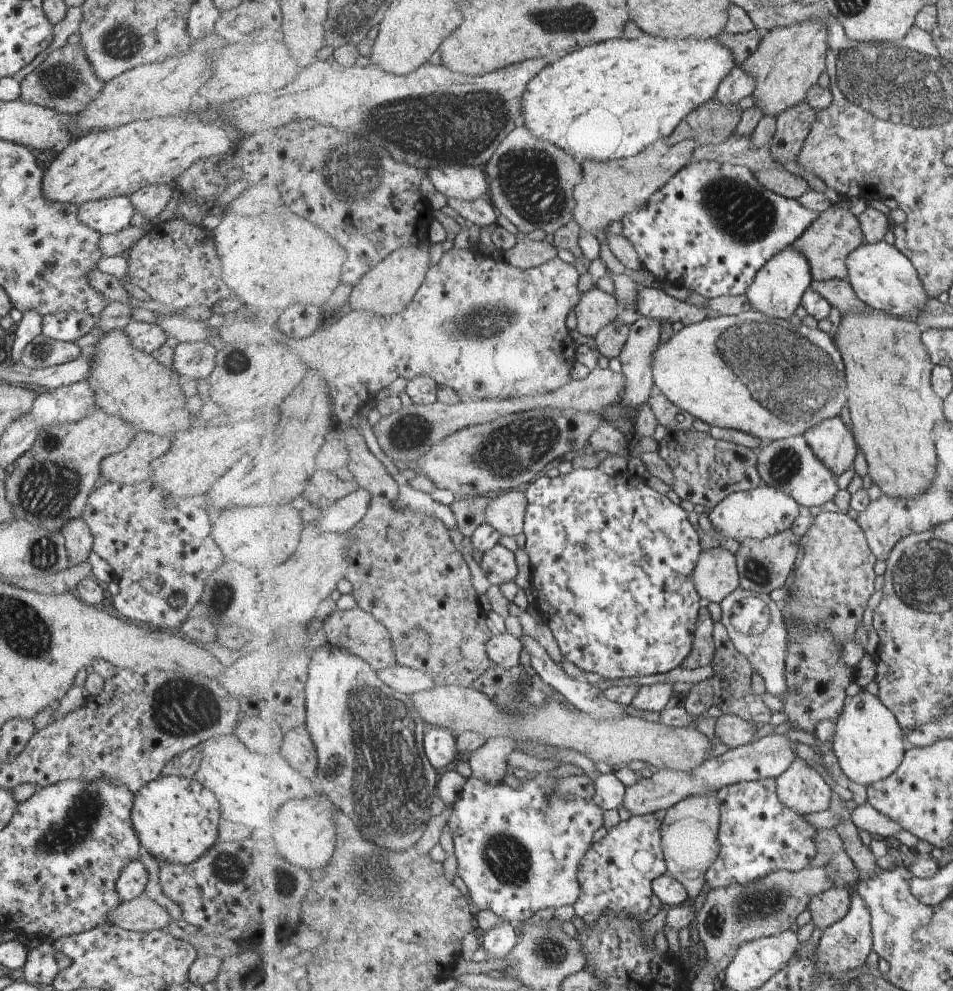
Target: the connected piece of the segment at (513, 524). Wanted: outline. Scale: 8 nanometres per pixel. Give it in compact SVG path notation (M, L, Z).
M514 489L491 501L486 522L491 523L502 535L519 536L524 532L528 514L528 496L525 490Z

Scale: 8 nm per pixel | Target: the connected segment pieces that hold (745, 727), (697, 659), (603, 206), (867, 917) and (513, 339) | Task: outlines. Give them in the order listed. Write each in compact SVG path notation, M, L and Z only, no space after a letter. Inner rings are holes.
M723 714L717 719L715 737L725 748L736 748L753 743L753 734L759 729L746 717Z
M704 603L700 610L692 654L688 656L681 668L693 670L693 668L701 668L701 666L711 667L713 665L714 656L717 653L713 628L715 628L713 616L711 616L709 608Z
M665 137L629 158L584 161L583 182L574 190L577 201L574 220L582 229L592 233L599 228L607 228L611 222L621 221L626 214L646 205L655 191L661 190L682 168L691 164L695 149L700 145L691 139L670 145L670 140Z
M856 892L851 896L851 910L840 922L827 928L817 947L819 956L819 972L846 972L854 968L861 968L867 962L869 954L874 951L874 938L872 934L871 912L867 908L865 900Z
M471 246L466 248L452 247L443 253L436 265L430 267L424 283L417 291L409 308L401 311L398 315L390 317L377 315L365 309L352 310L347 316L343 316L337 324L333 324L331 328L319 332L313 338L317 348L325 348L325 356L321 356L321 360L325 360L325 372L329 372L329 380L333 380L333 388L337 388L337 394L333 394L337 416L341 420L345 420L345 422L350 421L357 416L360 408L366 402L375 397L379 390L388 388L397 379L405 379L409 382L421 375L433 377L439 384L452 388L465 399L512 399L522 396L529 397L533 394L557 392L557 390L572 382L571 368L573 368L573 364L576 361L577 346L571 337L569 328L567 328L567 318L569 318L571 312L575 312L576 306L582 299L582 292L579 292L579 280L581 280L581 276L578 268L575 265L563 262L558 257L535 268L520 269L517 266L513 266L509 261L504 260L502 256L499 258L490 257L473 249Z

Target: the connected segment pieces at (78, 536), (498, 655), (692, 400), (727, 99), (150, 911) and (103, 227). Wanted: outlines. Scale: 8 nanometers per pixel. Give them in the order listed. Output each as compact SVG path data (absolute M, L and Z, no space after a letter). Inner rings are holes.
M82 518L68 520L61 528L64 545L68 554L68 566L75 566L85 561L92 551L92 534L89 527L82 522Z
M495 634L487 642L487 656L495 665L505 668L513 668L521 660L524 644L520 638L515 638L513 634Z
M752 308L750 311L740 315L721 315L714 319L704 320L684 327L664 344L660 344L656 352L656 359L653 361L654 384L667 398L670 398L677 406L687 410L703 422L712 427L724 429L737 429L763 440L764 443L787 439L793 436L805 435L807 430L817 428L825 420L841 416L843 408L849 409L849 390L847 388L847 376L845 370L845 360L841 355L840 348L836 342L819 328L813 329L805 324L795 326L790 320L777 320L771 315L761 314L759 310Z
M737 65L721 81L715 98L726 105L737 105L737 102L753 95L757 87L757 79L750 75L742 65Z
M141 893L130 901L120 902L113 911L108 912L106 919L108 924L121 929L144 933L165 929L171 918L161 905Z
M125 195L87 201L77 207L77 218L101 235L125 228L134 213L130 198Z

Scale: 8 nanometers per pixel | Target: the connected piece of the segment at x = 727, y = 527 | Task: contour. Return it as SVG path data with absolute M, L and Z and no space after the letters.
M763 483L753 490L731 493L709 513L718 533L742 543L747 539L765 540L767 537L791 529L797 516L801 516L804 512L803 506L799 505L793 496Z

